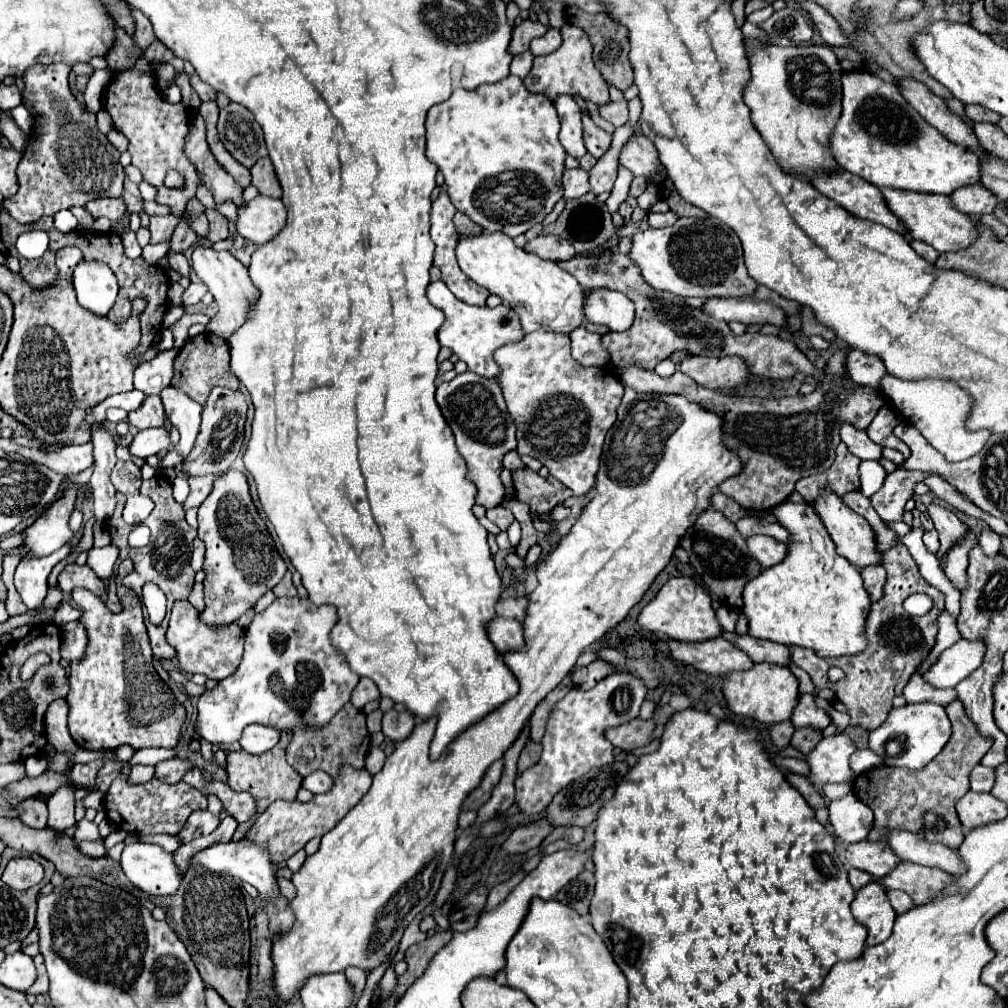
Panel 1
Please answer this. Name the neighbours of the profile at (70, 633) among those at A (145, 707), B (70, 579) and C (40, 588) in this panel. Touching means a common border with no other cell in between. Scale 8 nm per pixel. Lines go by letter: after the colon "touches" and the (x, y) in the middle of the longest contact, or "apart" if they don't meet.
A: touches (86, 644)
B: apart
C: apart

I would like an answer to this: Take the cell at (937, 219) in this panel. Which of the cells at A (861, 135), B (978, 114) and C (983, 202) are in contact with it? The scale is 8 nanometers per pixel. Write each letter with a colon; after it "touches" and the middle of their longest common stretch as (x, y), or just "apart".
A: touches (914, 190)
B: apart
C: touches (957, 209)

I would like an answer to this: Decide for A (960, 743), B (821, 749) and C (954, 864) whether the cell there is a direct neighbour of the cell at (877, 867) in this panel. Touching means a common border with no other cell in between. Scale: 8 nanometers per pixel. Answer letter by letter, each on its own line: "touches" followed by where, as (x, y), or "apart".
A: touches (874, 840)
B: apart
C: touches (891, 848)

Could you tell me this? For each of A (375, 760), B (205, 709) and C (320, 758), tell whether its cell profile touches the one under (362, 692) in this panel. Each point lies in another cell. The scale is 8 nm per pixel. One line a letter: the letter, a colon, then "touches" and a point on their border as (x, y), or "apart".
A: apart
B: touches (353, 688)
C: touches (355, 706)

